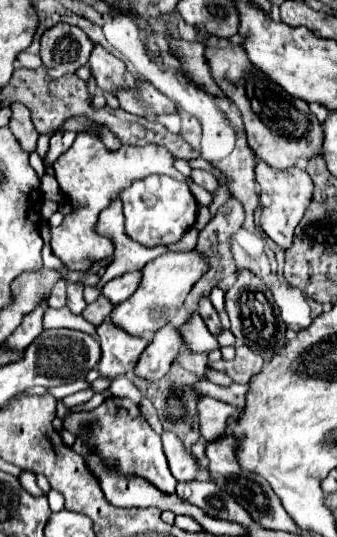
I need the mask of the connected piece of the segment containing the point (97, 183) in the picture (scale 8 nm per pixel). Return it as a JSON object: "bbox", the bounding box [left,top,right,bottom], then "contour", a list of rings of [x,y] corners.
{"bbox":[51,132,187,272],"contour":[[[83,132],[77,134],[75,144],[53,162],[53,168],[59,188],[73,210],[63,218],[61,226],[53,230],[55,238],[51,238],[51,248],[65,268],[83,272],[89,270],[91,264],[105,260],[115,252],[113,242],[95,232],[99,212],[109,206],[111,196],[117,196],[117,192],[127,188],[133,180],[151,174],[167,174],[171,178],[187,182],[187,178],[173,168],[173,156],[161,146],[121,146],[119,150],[111,152],[103,146],[99,138]]]}

